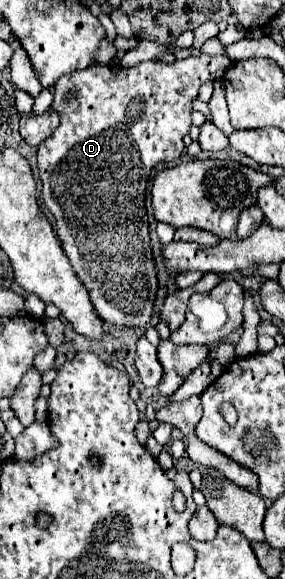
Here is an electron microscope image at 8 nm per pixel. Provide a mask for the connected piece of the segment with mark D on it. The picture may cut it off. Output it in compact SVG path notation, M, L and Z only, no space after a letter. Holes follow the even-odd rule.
M202 54L200 58L190 56L174 64L140 62L128 70L124 66L92 66L66 74L54 84L52 108L60 116L60 126L38 148L42 200L56 218L56 234L62 250L90 292L92 304L104 322L118 328L140 328L148 326L154 316L158 276L150 248L146 184L156 164L174 162L182 156L182 138L190 130L192 100L198 96L198 88L208 78L222 76L230 64L226 56ZM70 90L78 96L68 100L66 92Z

